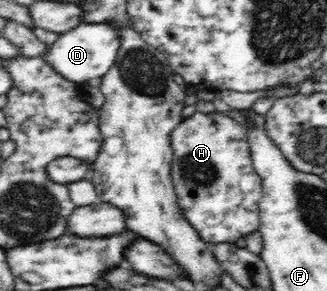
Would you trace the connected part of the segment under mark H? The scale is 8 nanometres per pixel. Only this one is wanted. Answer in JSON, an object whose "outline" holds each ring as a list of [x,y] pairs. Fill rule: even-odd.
{"outline":[[[195,112],[190,117],[184,118],[172,131],[171,146],[173,149],[171,176],[176,201],[184,217],[209,246],[213,244],[233,245],[240,237],[246,237],[250,232],[259,231],[258,203],[262,199],[262,184],[253,166],[246,126],[223,115],[222,112],[207,114]]]}

